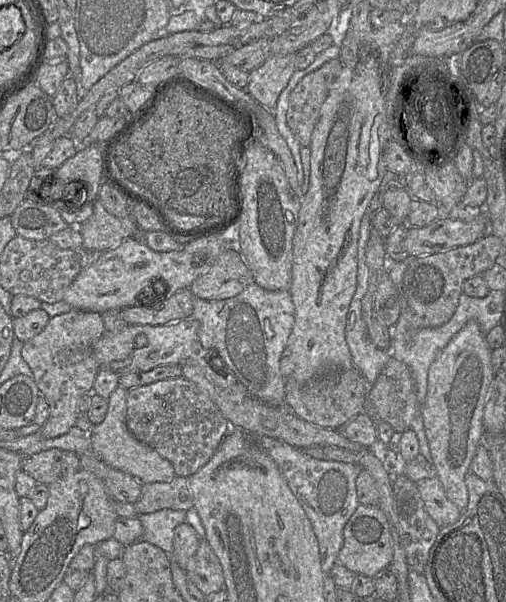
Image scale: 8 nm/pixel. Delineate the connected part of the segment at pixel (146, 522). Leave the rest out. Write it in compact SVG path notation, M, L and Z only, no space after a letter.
M161 509L152 513L140 514L143 526L142 540L163 549L172 557L175 528L185 522L186 511Z

